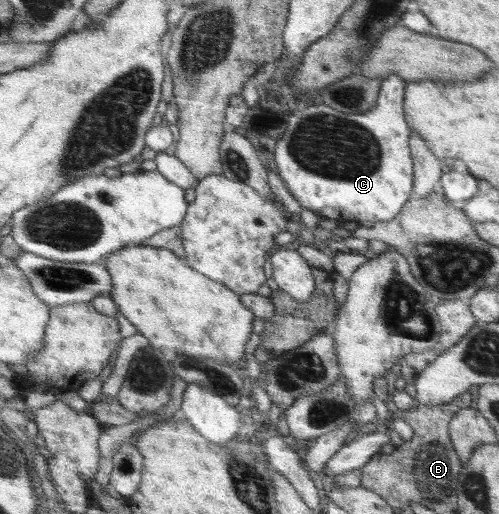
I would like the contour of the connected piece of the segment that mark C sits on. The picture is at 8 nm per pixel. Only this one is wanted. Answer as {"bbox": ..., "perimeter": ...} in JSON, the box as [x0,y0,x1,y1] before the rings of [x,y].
{"bbox":[269,76,412,222],"perimeter":[[[388,76],[382,81],[380,104],[372,112],[344,114],[330,106],[298,108],[288,118],[284,135],[277,141],[274,154],[269,155],[275,172],[300,206],[326,217],[347,222],[390,221],[403,210],[412,194],[412,159],[408,148],[408,125],[404,120],[403,102],[407,94],[407,82],[402,77]]]}

